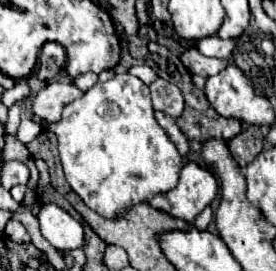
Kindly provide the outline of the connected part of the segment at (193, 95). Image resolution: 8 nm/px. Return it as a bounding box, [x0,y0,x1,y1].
[177,75,241,141]

